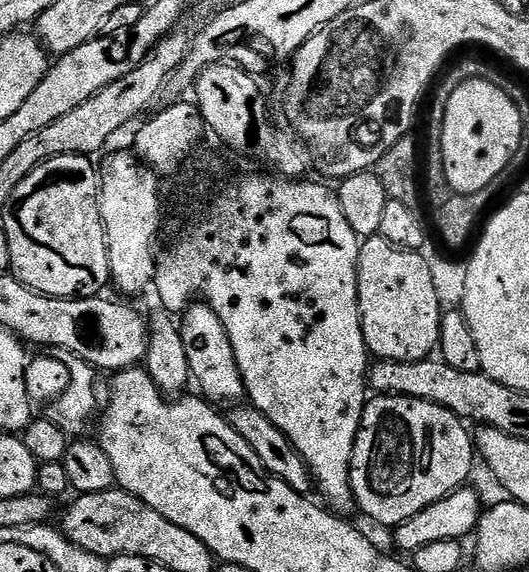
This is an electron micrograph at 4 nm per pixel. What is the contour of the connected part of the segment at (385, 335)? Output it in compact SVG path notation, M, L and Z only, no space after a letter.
M381 237L364 238L359 244L357 293L365 345L376 360L412 363L428 358L438 348L439 322L443 319L444 309L439 306L429 265L425 263L425 257L420 255L420 252L403 251Z

